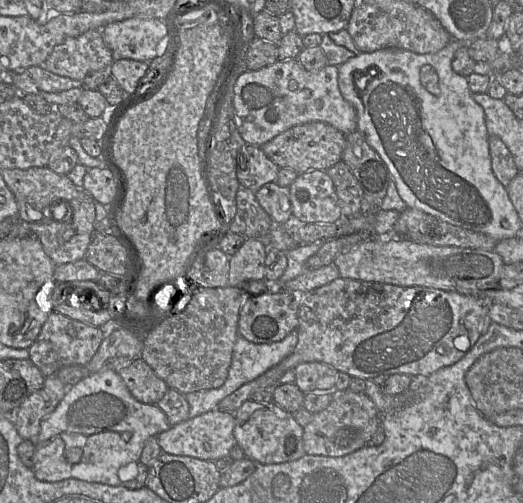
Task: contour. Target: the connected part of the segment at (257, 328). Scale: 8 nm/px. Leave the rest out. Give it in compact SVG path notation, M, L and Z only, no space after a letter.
M282 290L249 296L239 313L238 332L253 343L275 343L283 340L298 327L298 294Z

